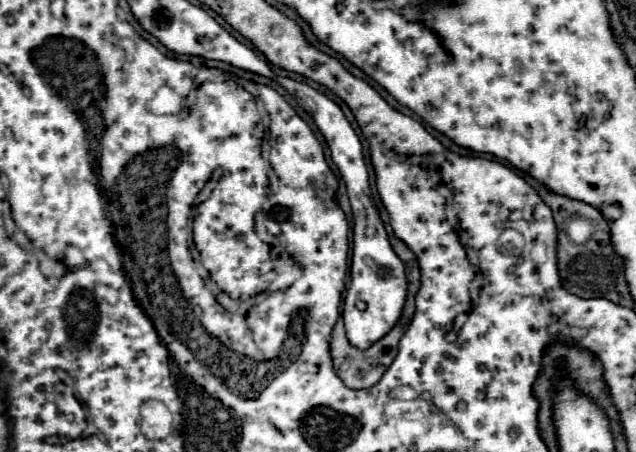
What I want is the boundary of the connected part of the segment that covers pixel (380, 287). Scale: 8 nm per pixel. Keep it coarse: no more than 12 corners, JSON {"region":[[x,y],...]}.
{"region":[[320,91],[312,115],[348,187],[353,216],[348,341],[368,349],[408,291],[372,203],[362,143]]}

